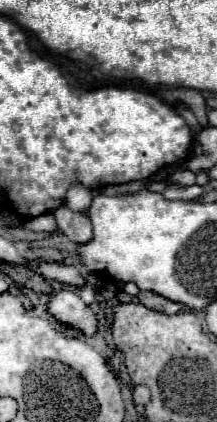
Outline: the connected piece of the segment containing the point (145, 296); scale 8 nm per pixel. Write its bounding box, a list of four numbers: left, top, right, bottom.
[137,291,183,315]

